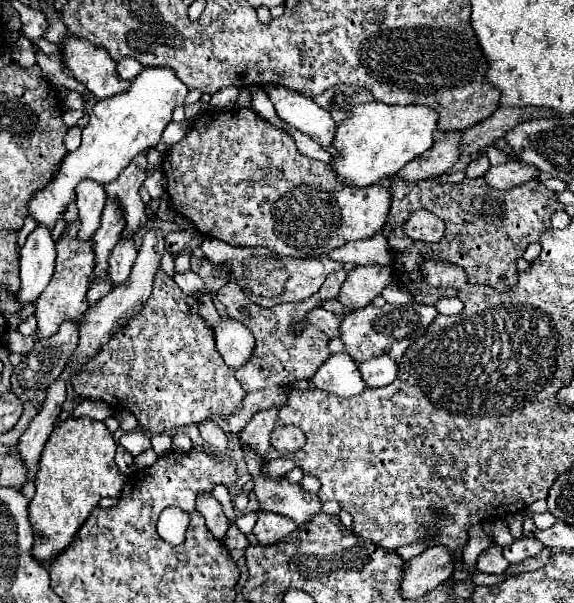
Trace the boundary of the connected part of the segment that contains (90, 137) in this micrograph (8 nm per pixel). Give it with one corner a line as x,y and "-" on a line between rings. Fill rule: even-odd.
143,67
143,71
133,79
129,91
97,101
89,115
89,123
83,129
81,147
77,151
69,151
63,157
57,175
43,189
35,191
35,195
29,199
29,217
33,217
37,225
53,229
65,213
65,209
69,207
69,203
75,201
77,183
81,183
83,179
91,179
101,185
115,181
135,155
159,143
163,129
171,121
173,109
177,105
183,105
187,93
189,89
183,81
175,77
171,69

